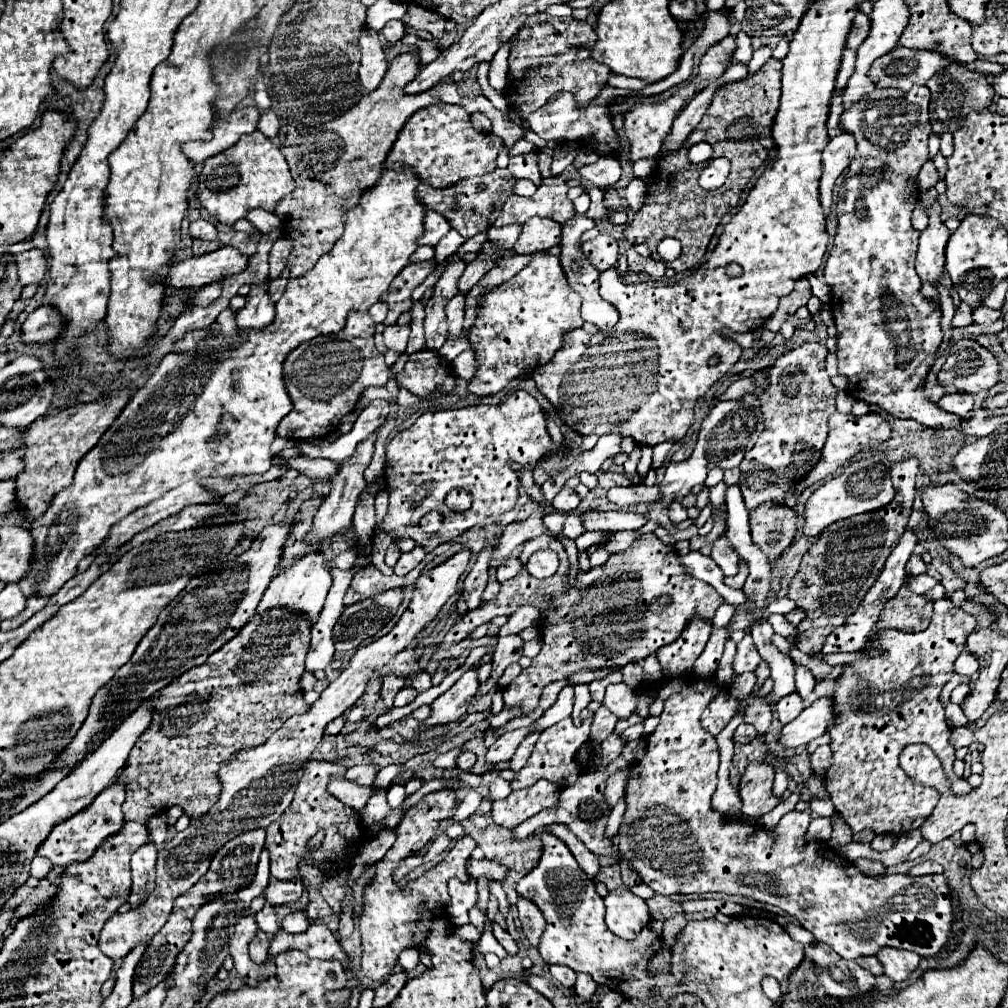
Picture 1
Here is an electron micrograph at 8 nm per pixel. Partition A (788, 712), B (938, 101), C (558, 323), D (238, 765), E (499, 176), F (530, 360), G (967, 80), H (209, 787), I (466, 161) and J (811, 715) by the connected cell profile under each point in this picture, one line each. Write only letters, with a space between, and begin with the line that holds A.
A
B G
C F
D
E
H
I
J

